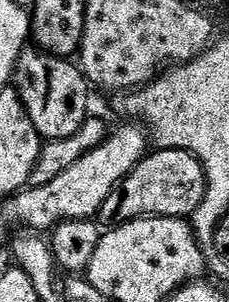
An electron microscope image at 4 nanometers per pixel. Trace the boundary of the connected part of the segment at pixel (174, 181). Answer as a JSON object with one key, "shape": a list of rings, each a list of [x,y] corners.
{"shape":[[[162,147],[131,169],[129,176],[107,197],[99,219],[105,225],[120,225],[136,219],[188,220],[205,200],[206,190],[203,165],[190,151]]]}

